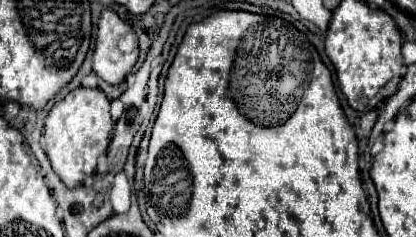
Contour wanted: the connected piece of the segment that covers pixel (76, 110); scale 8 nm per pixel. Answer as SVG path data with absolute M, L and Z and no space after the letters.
M79 86L53 104L51 112L45 118L45 152L53 170L69 188L79 186L93 176L97 158L107 152L111 130L113 120L109 114L109 98L99 88Z

